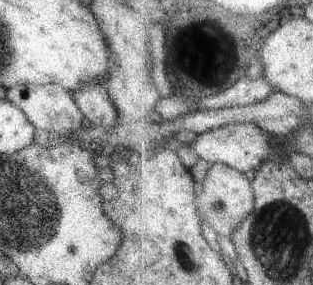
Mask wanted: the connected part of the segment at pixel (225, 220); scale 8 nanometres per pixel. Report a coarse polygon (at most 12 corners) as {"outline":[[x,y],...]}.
{"outline":[[213,164],[197,197],[200,219],[230,235],[254,211],[244,172]]}

